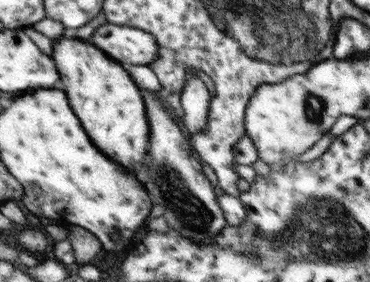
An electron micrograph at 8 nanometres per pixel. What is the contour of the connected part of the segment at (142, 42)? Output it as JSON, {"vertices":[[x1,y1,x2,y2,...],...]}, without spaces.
{"vertices":[[109,22,95,29,90,42,97,48,103,49,109,57,129,65,148,66,158,55,158,44,151,33,138,28,119,26,118,24,111,24]]}

